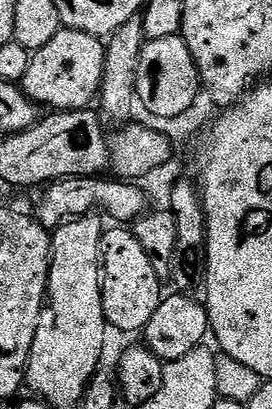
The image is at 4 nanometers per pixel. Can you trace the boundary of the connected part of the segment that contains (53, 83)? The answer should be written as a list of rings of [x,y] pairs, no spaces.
[[[62,27],[47,47],[36,50],[30,56],[27,75],[19,83],[20,88],[38,106],[50,105],[48,108],[53,111],[88,109],[98,100],[101,91],[101,80],[105,74],[105,46],[106,42],[100,37]]]

